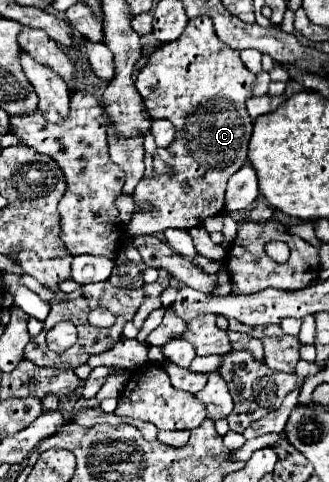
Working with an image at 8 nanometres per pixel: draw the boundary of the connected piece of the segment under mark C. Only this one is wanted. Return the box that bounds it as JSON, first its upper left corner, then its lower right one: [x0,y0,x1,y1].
[127,16,255,236]

